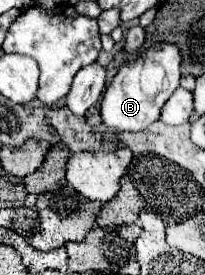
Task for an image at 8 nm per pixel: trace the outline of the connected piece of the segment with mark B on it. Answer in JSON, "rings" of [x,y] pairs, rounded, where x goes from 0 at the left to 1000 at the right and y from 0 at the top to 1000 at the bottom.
{"rings":[[[776,160],[756,175],[727,175],[668,218],[600,233],[512,335],[502,385],[493,385],[502,444],[541,465],[580,465],[620,480],[707,473],[717,458],[766,444],[795,378],[824,364],[824,349],[873,313],[873,284],[883,284],[883,262],[873,262],[883,211],[873,204],[883,196],[854,167]]]}

